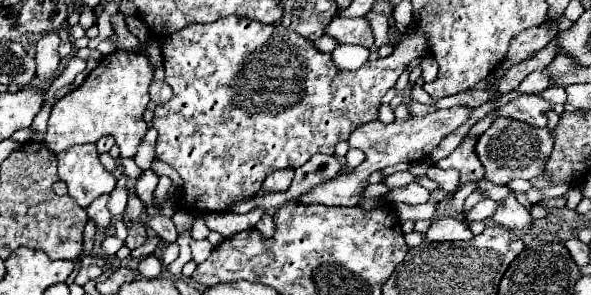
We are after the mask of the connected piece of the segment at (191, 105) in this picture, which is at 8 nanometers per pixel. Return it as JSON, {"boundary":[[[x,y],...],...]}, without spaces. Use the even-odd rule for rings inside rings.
{"boundary":[[[220,17],[218,21],[212,23],[190,23],[184,29],[168,35],[162,43],[162,57],[164,57],[164,71],[166,77],[164,81],[172,87],[172,99],[166,105],[156,107],[154,111],[154,119],[152,125],[158,129],[158,141],[156,141],[156,157],[162,159],[164,163],[172,165],[174,169],[178,169],[180,177],[182,177],[182,187],[176,191],[174,195],[174,203],[176,203],[176,211],[186,211],[192,215],[206,215],[206,213],[228,213],[230,207],[238,201],[250,199],[258,193],[262,181],[278,171],[278,169],[298,169],[302,167],[312,155],[316,153],[326,153],[326,155],[334,155],[334,147],[336,143],[340,143],[344,137],[350,137],[350,133],[368,123],[374,121],[378,117],[378,109],[380,109],[380,101],[382,97],[388,93],[388,89],[394,87],[394,83],[398,81],[400,73],[406,69],[406,65],[416,59],[416,57],[424,57],[428,53],[428,43],[424,39],[424,35],[420,35],[418,31],[410,31],[406,35],[400,37],[398,45],[394,47],[392,55],[384,57],[384,59],[376,59],[376,61],[366,61],[358,71],[338,71],[336,65],[332,63],[328,53],[320,53],[312,41],[292,33],[292,31],[284,31],[284,27],[280,25],[262,25],[250,19],[236,19],[232,17]]]}

